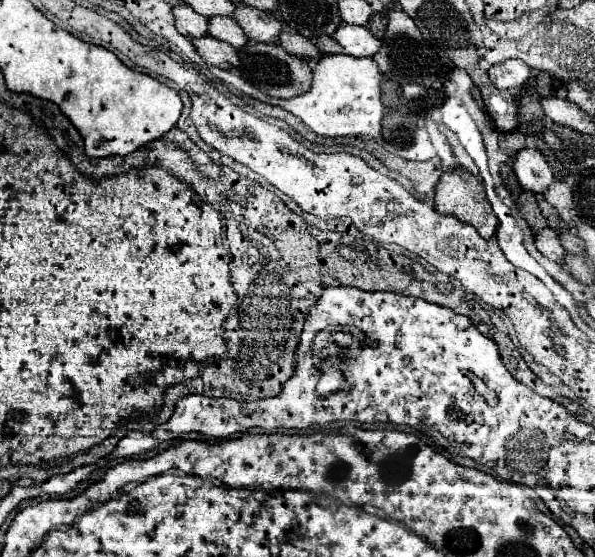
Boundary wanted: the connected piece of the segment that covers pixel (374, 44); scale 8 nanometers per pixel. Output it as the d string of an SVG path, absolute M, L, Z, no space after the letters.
M342 23L336 29L334 39L338 41L338 45L342 45L346 55L354 55L354 57L372 57L374 53L378 53L380 47L380 41L366 27L360 25Z

